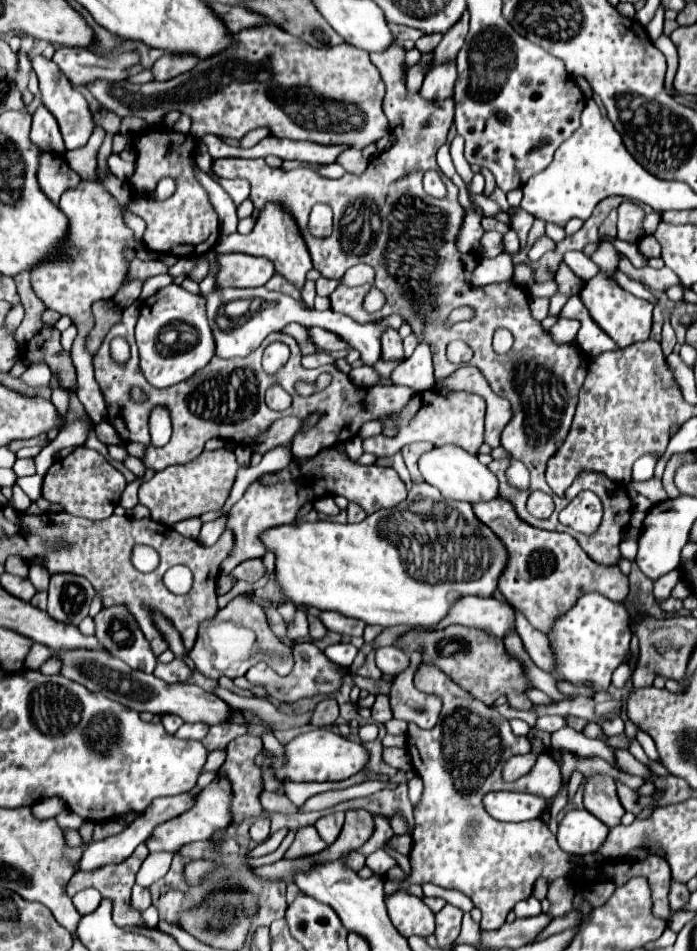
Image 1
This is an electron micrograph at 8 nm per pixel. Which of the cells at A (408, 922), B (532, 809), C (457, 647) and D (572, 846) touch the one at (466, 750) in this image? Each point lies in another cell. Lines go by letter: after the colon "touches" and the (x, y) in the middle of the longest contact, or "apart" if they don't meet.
A: touches (395, 892)
B: touches (511, 792)
C: touches (457, 683)
D: touches (564, 850)

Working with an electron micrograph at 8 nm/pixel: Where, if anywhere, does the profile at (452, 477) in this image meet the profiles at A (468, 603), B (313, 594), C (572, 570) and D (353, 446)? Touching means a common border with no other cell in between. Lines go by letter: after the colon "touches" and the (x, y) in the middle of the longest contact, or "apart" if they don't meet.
A: apart
B: touches (445, 496)
C: touches (484, 501)
D: apart

